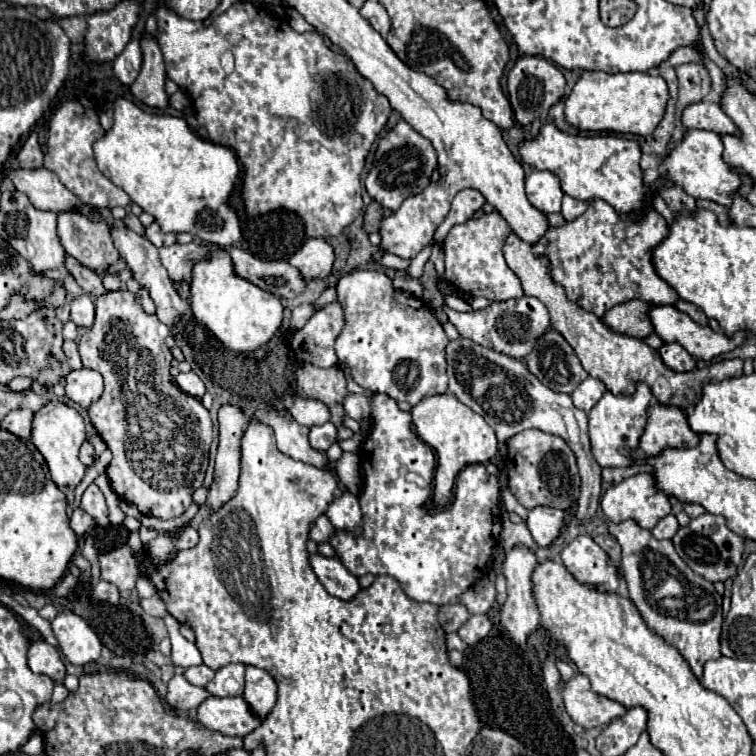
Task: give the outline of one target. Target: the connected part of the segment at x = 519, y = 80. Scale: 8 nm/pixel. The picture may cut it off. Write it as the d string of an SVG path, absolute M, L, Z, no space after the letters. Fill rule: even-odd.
M522 56L508 72L508 100L514 110L516 122L522 126L530 124L534 118L542 118L552 104L556 104L564 96L566 80L558 66L540 56Z

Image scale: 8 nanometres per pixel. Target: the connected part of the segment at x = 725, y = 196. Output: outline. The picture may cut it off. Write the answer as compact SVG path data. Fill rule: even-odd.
M688 130L684 140L666 156L662 166L643 171L643 181L650 186L657 181L658 176L666 174L674 184L682 186L690 196L714 200L716 204L728 208L732 206L732 196L738 194L742 186L752 186L754 180L748 174L742 174L742 170L732 170L730 164L724 162L722 152L724 152L724 144L718 134L704 132L704 130Z

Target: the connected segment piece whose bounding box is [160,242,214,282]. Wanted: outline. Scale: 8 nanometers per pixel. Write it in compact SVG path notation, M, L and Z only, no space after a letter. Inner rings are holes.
M194 242L172 244L168 248L160 248L160 260L174 282L190 282L192 264L188 262L188 256L196 254L198 260L202 260L202 258L208 258L208 254L212 250L214 250L214 246L202 246L202 244L194 244Z

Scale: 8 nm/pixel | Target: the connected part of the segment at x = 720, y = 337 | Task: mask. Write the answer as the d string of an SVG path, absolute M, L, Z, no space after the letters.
M654 306L650 310L650 320L654 324L654 332L664 340L664 342L678 342L684 350L690 352L692 358L696 360L704 360L704 362L710 362L712 358L720 356L720 354L726 354L738 346L742 346L746 342L746 338L750 336L748 330L738 330L736 334L728 336L724 332L714 332L710 326L700 326L696 324L688 314L684 312L678 312L674 306Z

